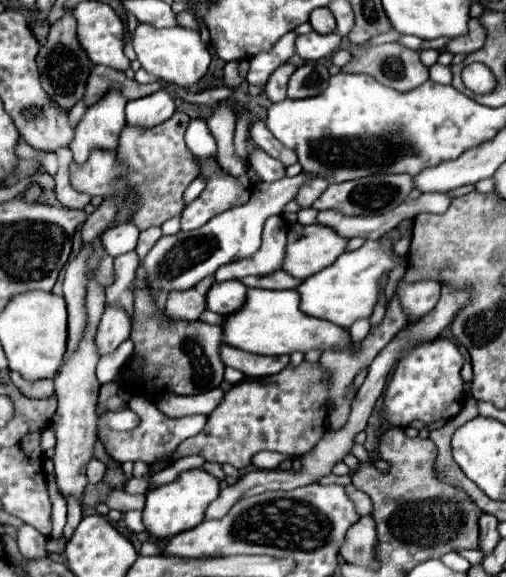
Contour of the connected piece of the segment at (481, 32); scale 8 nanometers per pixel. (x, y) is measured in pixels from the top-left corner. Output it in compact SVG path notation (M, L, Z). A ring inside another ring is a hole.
M470 20L468 22L468 34L466 36L458 36L458 38L452 38L444 48L452 54L468 54L468 52L474 52L478 48L482 48L486 42L486 30L480 26L478 20Z

